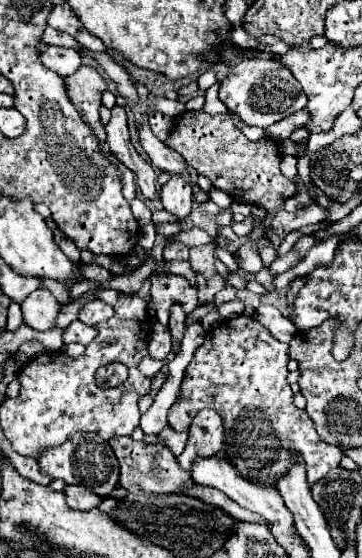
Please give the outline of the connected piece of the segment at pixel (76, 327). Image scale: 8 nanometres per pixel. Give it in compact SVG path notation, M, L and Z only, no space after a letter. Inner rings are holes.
M75 320L75 322L71 322L71 324L65 328L63 340L65 340L65 344L79 342L79 344L85 344L85 346L87 346L95 336L97 336L97 328L95 328L95 326L87 326L87 324L83 324L81 320Z

